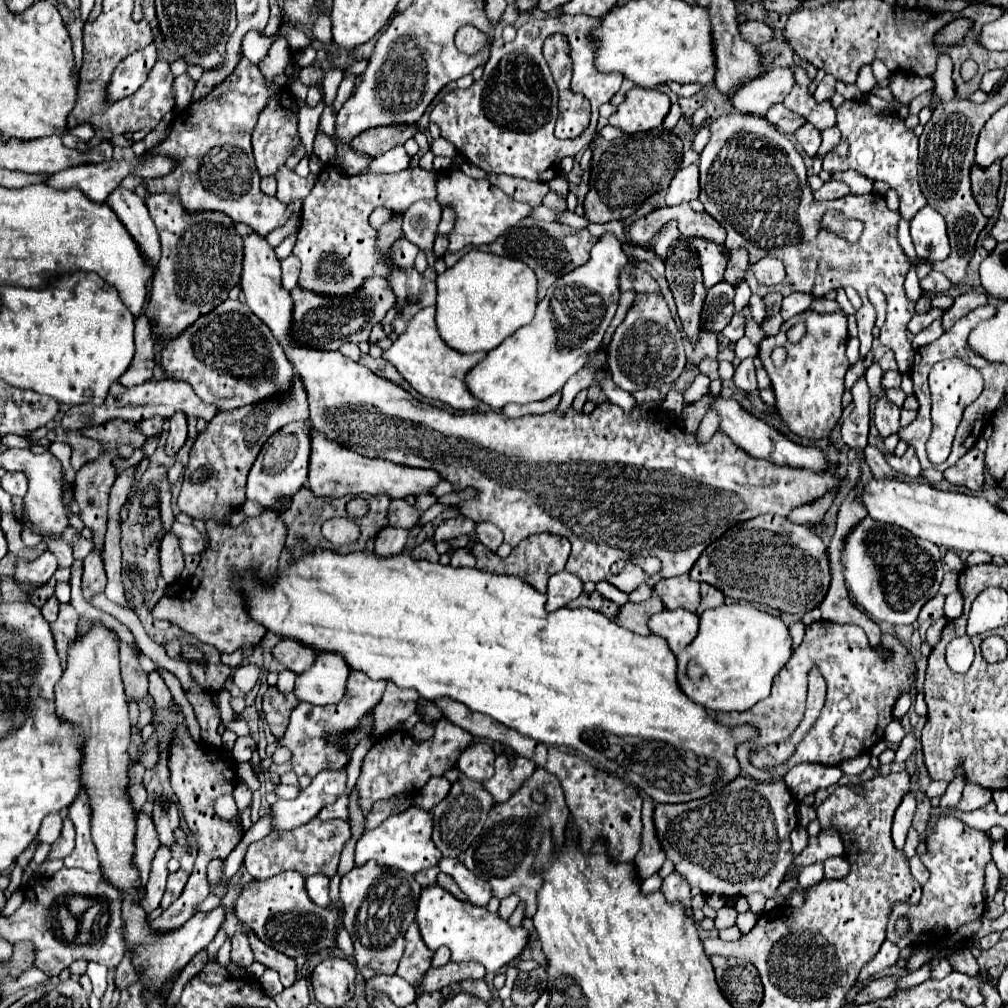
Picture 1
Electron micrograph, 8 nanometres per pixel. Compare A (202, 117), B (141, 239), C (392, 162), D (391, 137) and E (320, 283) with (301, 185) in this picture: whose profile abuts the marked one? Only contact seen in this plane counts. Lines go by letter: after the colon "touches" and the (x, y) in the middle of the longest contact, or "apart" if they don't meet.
A: touches (288, 202)
B: apart
C: apart
D: apart
E: touches (311, 189)

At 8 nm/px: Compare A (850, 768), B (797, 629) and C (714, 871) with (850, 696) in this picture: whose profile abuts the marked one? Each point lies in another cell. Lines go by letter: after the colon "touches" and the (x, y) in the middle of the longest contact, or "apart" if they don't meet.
A: touches (852, 758)
B: touches (802, 640)
C: touches (759, 779)

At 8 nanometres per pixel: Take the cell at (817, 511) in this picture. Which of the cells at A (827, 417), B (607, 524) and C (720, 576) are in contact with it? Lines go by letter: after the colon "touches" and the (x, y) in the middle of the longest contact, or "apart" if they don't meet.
A: apart
B: touches (814, 501)
C: touches (799, 524)

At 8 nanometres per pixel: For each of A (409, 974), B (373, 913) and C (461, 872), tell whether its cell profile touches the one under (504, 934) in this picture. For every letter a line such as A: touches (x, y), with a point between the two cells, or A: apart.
A: touches (421, 937)
B: touches (417, 904)
C: touches (475, 904)

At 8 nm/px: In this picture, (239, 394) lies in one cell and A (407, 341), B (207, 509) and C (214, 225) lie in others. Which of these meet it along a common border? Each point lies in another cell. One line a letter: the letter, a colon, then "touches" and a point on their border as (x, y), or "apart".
A: apart
B: touches (262, 400)
C: touches (195, 320)

